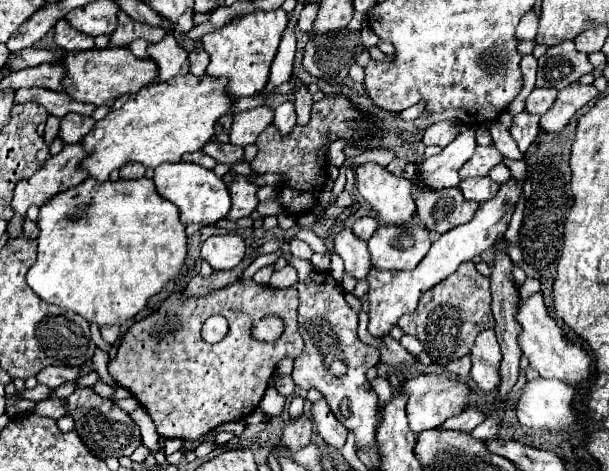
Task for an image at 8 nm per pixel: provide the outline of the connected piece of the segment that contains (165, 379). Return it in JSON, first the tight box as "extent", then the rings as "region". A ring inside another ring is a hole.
{"extent":[108,278,302,440],"region":[[[252,278],[234,282],[230,286],[224,286],[220,290],[208,292],[204,296],[188,296],[182,298],[182,292],[172,292],[158,310],[154,310],[150,316],[146,316],[140,322],[134,322],[128,332],[122,336],[116,358],[110,360],[108,370],[112,378],[126,390],[132,392],[132,396],[148,410],[156,424],[156,432],[162,438],[180,438],[180,440],[196,440],[216,426],[230,422],[230,420],[242,420],[250,412],[254,412],[264,396],[264,390],[268,388],[268,382],[276,370],[276,364],[290,356],[296,358],[302,348],[302,336],[298,332],[298,292],[296,288],[270,288],[256,284]],[[220,314],[228,320],[230,330],[228,336],[218,344],[208,344],[202,340],[202,324],[206,318]],[[278,314],[286,322],[284,334],[276,342],[258,342],[250,336],[250,328],[254,320]]]}

